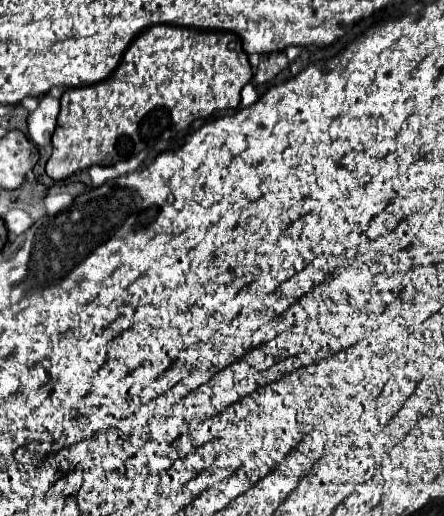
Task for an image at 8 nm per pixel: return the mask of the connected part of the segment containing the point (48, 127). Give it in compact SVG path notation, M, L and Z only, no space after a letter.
M43 96L39 100L37 110L29 114L29 138L37 146L45 146L51 142L51 134L57 124L57 114L59 114L59 100L53 96Z

